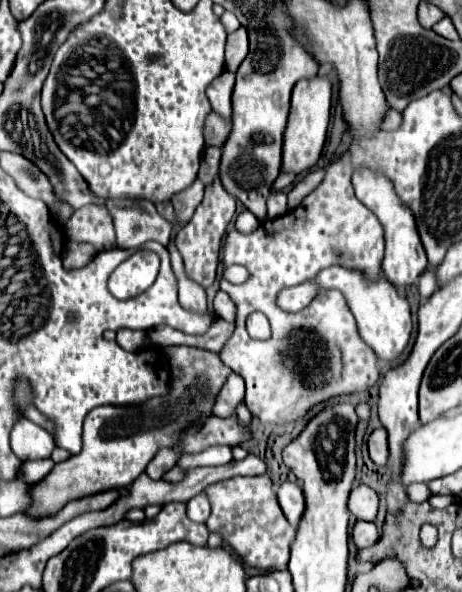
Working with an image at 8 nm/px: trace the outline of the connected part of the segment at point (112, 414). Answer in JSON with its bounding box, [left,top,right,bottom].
[29,346,231,516]

